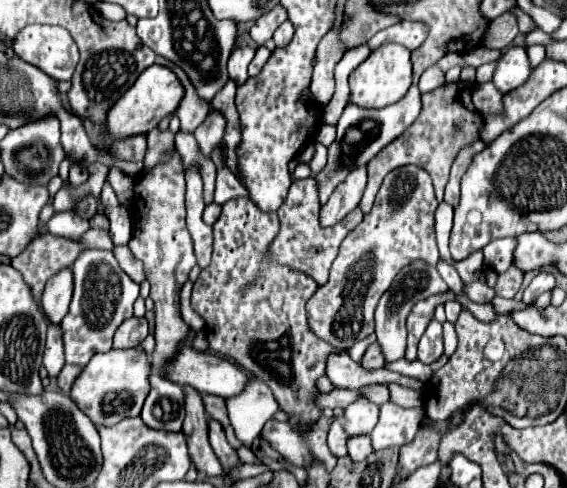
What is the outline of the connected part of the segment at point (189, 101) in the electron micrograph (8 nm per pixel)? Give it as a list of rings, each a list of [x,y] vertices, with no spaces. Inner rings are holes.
[[[184,76],[182,78],[182,84],[186,88],[186,100],[182,100],[182,104],[178,106],[178,112],[176,116],[180,118],[180,128],[186,130],[186,132],[194,132],[202,120],[206,118],[208,110],[210,110],[210,102],[206,100],[200,100],[200,96],[196,96],[194,88],[192,88],[192,82]]]

